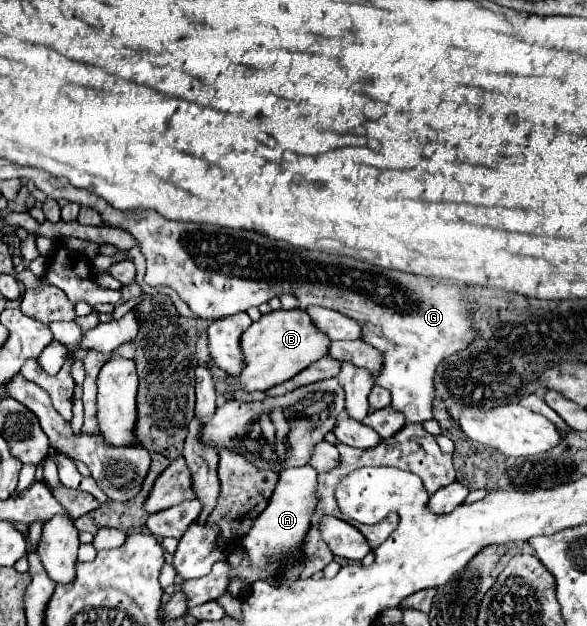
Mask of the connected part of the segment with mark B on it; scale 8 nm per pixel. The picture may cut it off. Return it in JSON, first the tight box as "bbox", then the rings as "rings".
{"bbox":[228,309,328,391],"rings":[[[278,309],[262,315],[260,321],[252,323],[250,329],[242,335],[242,351],[246,357],[246,369],[242,371],[240,379],[228,377],[232,387],[244,391],[266,391],[274,385],[280,385],[300,371],[304,371],[310,363],[316,363],[324,355],[328,355],[328,335],[314,327],[310,315],[304,309]]]}

